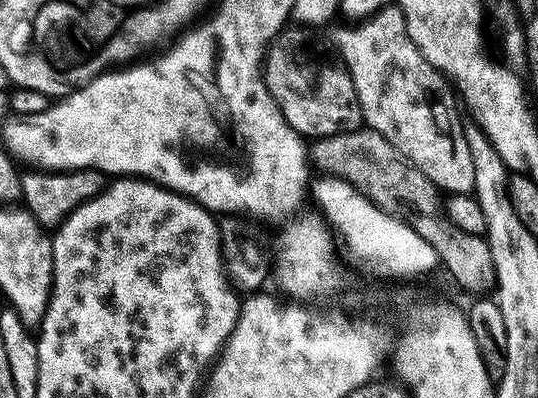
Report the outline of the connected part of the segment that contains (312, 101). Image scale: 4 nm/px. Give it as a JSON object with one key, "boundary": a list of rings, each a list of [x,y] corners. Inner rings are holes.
{"boundary":[[[296,24],[289,25],[280,31],[268,44],[268,49],[264,55],[262,63],[262,73],[264,83],[282,116],[301,136],[308,140],[318,138],[329,138],[335,134],[345,134],[354,132],[364,126],[362,108],[358,104],[358,92],[354,92],[354,80],[350,80],[347,69],[335,61],[323,62],[318,55],[312,51],[312,46],[308,43],[308,38],[300,34],[301,27]]]}

